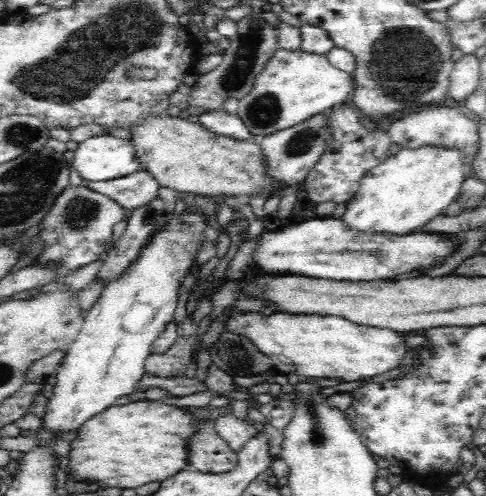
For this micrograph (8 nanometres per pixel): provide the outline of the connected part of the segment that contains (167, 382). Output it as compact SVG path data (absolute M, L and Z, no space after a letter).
M144 374L137 388L144 390L146 387L162 387L167 390L168 394L175 397L208 391L208 383L205 380L198 380L196 377L187 378L186 375L160 378Z

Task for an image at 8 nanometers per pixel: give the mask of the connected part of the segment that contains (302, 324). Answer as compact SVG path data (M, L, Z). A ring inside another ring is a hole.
M257 312L246 314L230 314L230 320L226 322L226 329L235 334L248 336L251 342L263 354L266 354L273 364L274 373L280 372L286 375L298 374L310 376L310 378L334 378L342 382L362 381L366 378L374 378L378 374L390 372L402 364L402 360L412 352L412 348L406 342L407 333L399 333L389 328L366 328L359 324L352 324L349 320L339 316L292 316L276 312L272 316L260 316Z

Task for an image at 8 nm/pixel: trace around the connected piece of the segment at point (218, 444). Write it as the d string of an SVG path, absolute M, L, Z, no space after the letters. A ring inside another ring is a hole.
M200 419L200 434L190 440L190 467L202 472L224 474L238 466L239 459L214 430L211 420Z

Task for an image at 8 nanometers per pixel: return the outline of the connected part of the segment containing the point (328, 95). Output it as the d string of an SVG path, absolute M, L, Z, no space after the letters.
M279 48L256 78L250 94L239 100L236 114L261 139L346 102L354 88L350 73L336 68L327 55L304 52L301 48L295 51Z

